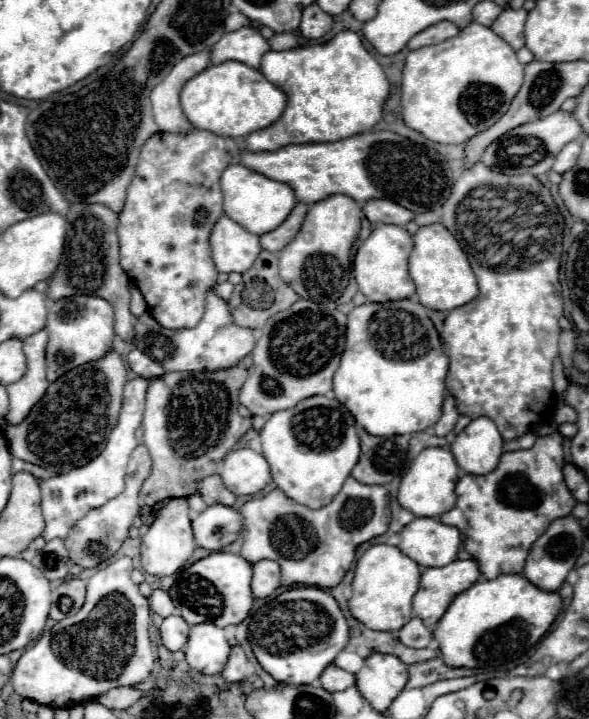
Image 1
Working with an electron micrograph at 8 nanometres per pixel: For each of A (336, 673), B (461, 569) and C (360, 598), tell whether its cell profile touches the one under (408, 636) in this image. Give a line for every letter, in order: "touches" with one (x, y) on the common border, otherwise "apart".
A: apart
B: touches (422, 622)
C: touches (405, 623)

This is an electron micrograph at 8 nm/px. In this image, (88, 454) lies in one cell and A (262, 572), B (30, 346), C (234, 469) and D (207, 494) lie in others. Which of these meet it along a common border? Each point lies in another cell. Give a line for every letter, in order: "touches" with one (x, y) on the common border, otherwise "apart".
A: apart
B: touches (29, 411)
C: apart
D: apart

